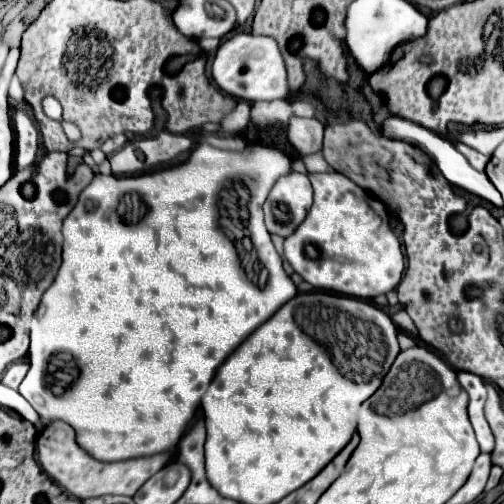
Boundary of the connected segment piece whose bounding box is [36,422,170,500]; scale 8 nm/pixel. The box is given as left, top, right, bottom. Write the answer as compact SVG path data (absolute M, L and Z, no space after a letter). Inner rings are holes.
M54 422L42 432L42 440L38 434L38 460L44 468L44 472L58 482L58 486L68 492L74 498L86 500L106 494L122 494L122 496L134 496L142 484L154 476L160 468L164 468L170 462L168 454L156 454L150 458L136 458L126 462L100 462L90 458L74 440L74 430L66 422ZM42 446L42 452L40 452Z

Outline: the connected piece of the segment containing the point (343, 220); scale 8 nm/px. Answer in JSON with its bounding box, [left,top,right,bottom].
[284,172,404,300]

